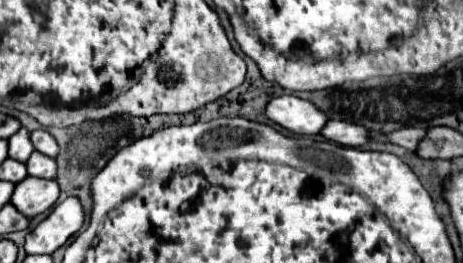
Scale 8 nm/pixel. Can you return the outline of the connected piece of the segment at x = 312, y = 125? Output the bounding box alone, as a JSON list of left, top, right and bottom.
[268,94,330,134]

